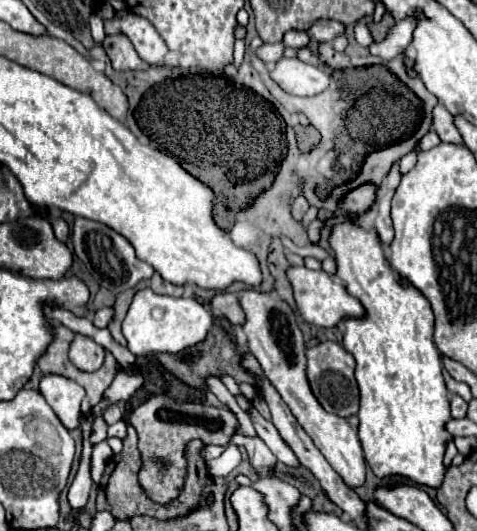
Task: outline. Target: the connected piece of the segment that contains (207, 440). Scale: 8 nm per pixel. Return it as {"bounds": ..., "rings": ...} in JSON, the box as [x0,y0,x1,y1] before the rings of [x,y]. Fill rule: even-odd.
{"bounds":[129,394,239,504],"rings":[[[155,394],[147,402],[143,402],[139,408],[135,408],[131,412],[129,422],[131,422],[131,426],[135,426],[135,430],[139,434],[139,452],[143,456],[143,470],[139,474],[141,486],[145,488],[147,496],[153,502],[159,502],[159,504],[167,504],[181,490],[181,484],[183,484],[183,478],[185,478],[185,456],[183,454],[185,454],[185,444],[189,440],[199,438],[199,440],[203,440],[203,444],[227,444],[229,436],[239,426],[237,418],[233,416],[231,410],[207,406],[207,404],[201,404],[201,402],[177,402],[177,400],[173,400],[165,394]]]}

